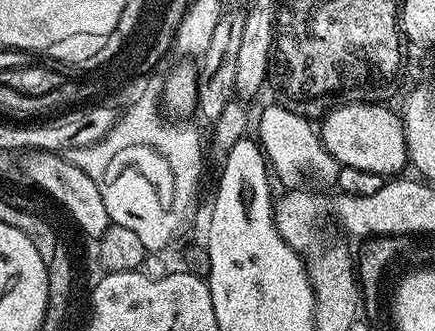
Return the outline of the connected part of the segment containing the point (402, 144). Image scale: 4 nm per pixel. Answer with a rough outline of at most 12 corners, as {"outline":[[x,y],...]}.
{"outline":[[342,103],[320,120],[341,167],[393,177],[409,163],[389,105]]}

